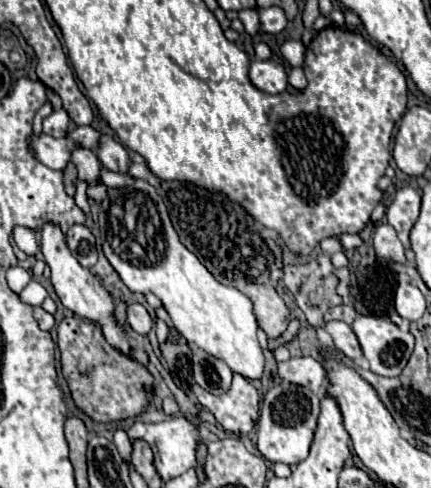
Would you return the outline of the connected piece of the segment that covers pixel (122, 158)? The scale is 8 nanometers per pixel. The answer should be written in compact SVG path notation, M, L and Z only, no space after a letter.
M102 133L100 135L100 143L98 143L98 151L96 151L100 163L116 173L126 173L128 171L128 153L126 149L110 135Z

